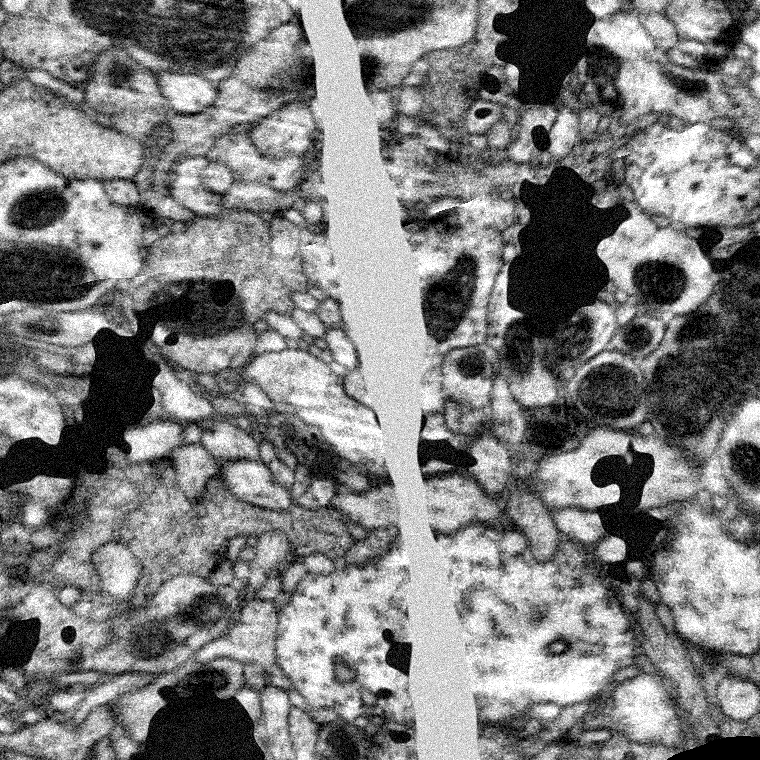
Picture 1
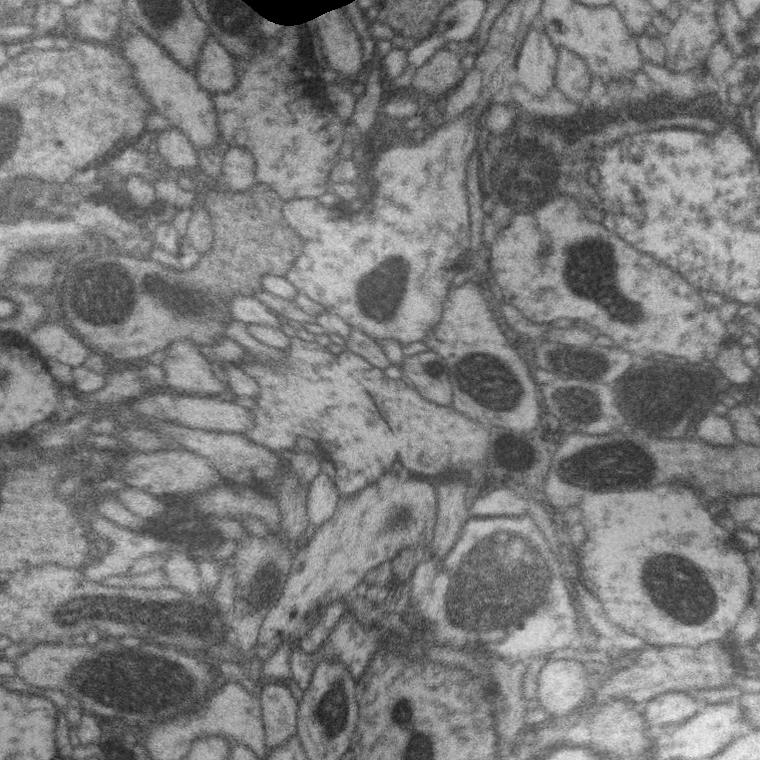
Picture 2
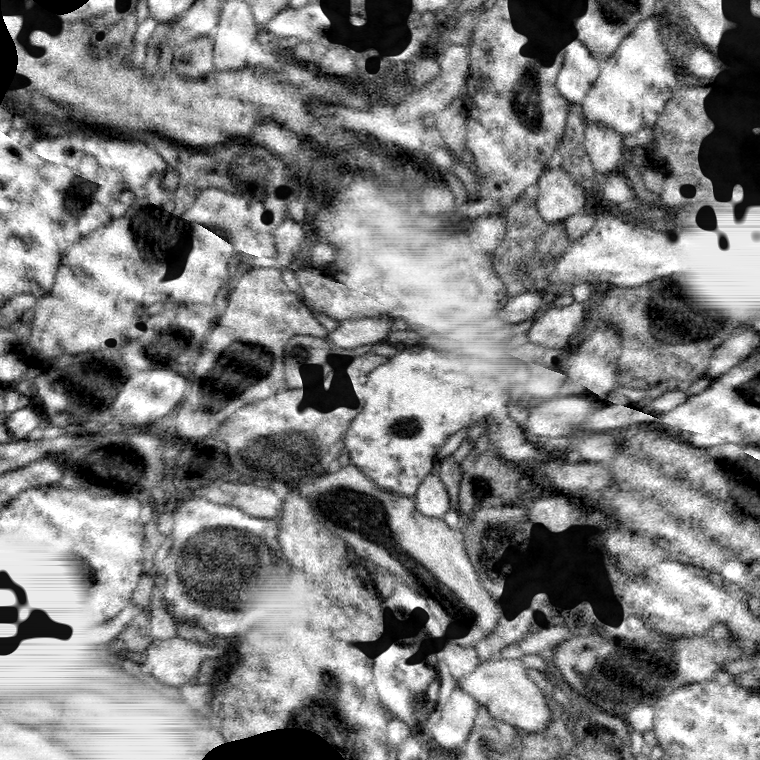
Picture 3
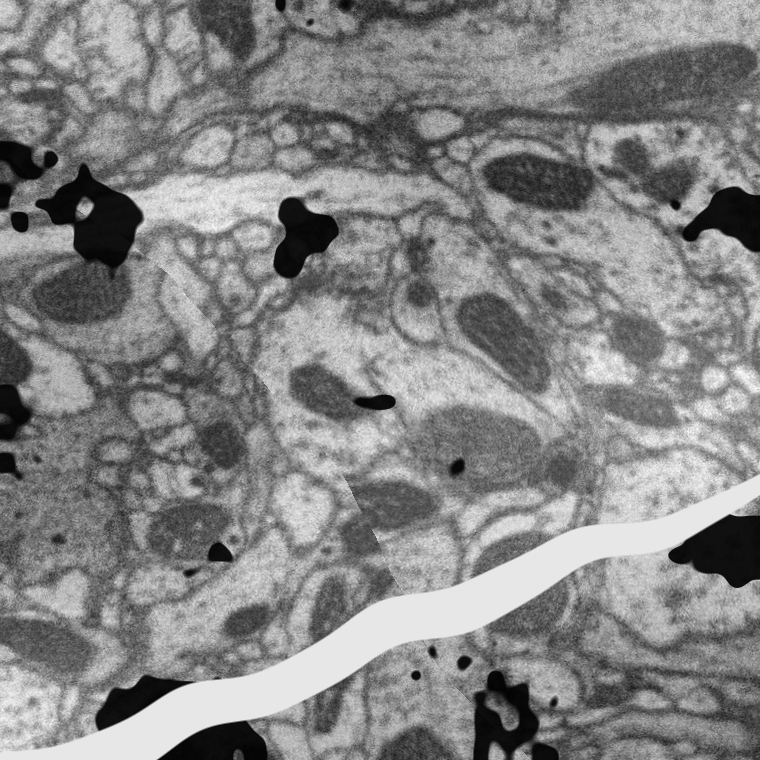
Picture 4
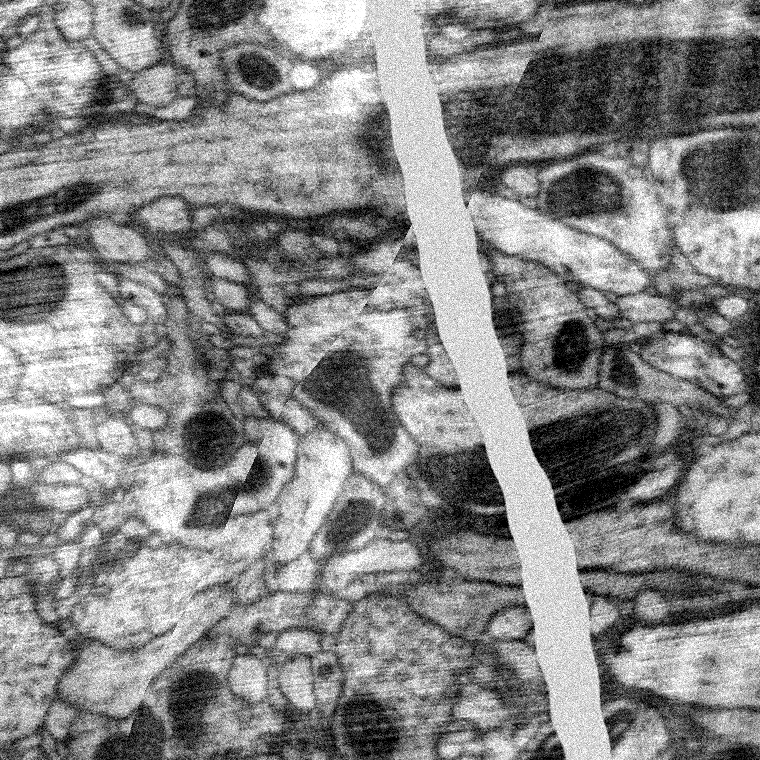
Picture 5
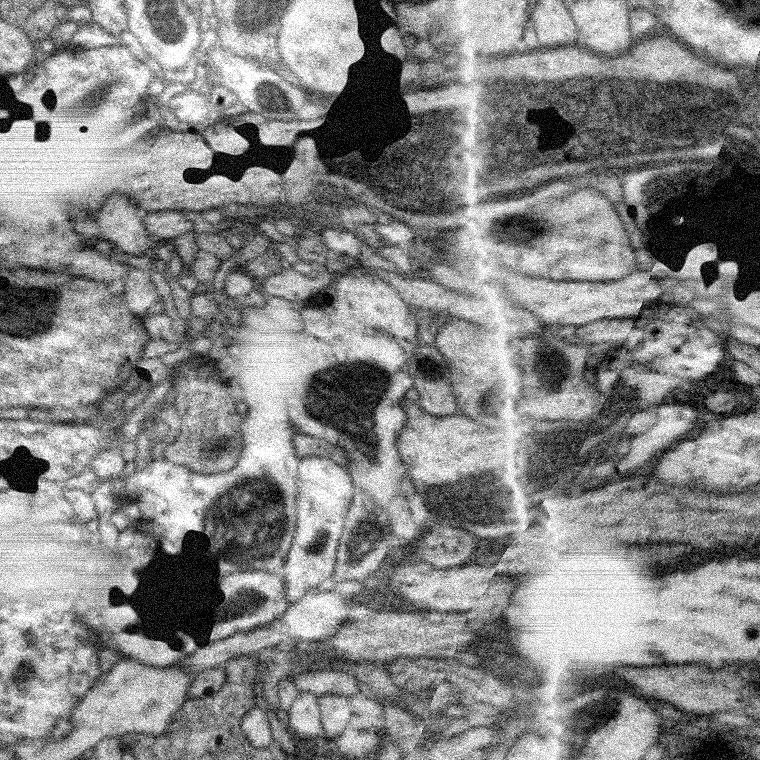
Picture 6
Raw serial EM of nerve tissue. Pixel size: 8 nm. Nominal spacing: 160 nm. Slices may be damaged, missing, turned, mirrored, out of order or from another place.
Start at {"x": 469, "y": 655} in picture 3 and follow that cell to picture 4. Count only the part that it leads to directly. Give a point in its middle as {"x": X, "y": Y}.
{"x": 275, "y": 641}

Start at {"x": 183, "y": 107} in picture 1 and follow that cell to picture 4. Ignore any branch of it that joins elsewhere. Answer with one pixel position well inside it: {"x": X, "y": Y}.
{"x": 181, "y": 36}

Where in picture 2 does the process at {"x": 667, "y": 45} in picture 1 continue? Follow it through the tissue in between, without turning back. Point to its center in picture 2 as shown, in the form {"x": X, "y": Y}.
{"x": 637, "y": 12}

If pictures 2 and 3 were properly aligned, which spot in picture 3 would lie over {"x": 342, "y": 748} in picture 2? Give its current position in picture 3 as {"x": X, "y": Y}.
{"x": 394, "y": 713}

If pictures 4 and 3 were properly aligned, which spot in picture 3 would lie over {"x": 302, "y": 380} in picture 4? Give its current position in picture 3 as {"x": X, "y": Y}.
{"x": 416, "y": 412}

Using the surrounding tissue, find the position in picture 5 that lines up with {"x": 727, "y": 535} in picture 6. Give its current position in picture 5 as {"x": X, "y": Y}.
{"x": 756, "y": 561}

